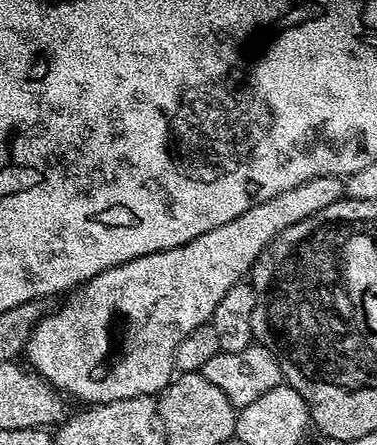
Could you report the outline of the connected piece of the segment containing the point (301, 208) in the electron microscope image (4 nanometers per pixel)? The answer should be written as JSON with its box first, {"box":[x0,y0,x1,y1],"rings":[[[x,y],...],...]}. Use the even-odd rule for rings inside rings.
{"box":[24,176,344,405],"rings":[[[313,176],[308,182],[304,182],[300,186],[292,186],[292,190],[284,190],[284,194],[276,194],[276,198],[268,198],[264,202],[260,202],[256,206],[252,206],[252,210],[244,210],[244,214],[240,214],[240,218],[236,218],[232,222],[228,222],[224,226],[216,226],[216,230],[208,230],[208,234],[200,234],[200,238],[192,238],[192,242],[184,242],[175,248],[168,250],[160,250],[156,254],[144,254],[135,260],[124,262],[120,266],[112,266],[108,270],[104,270],[100,274],[93,276],[91,280],[85,284],[78,285],[65,297],[66,300],[58,309],[47,311],[46,315],[38,321],[37,326],[32,330],[30,341],[24,349],[25,363],[29,365],[38,375],[43,376],[53,388],[65,394],[67,397],[75,396],[78,400],[86,400],[87,405],[111,404],[117,400],[124,398],[136,398],[137,396],[153,396],[157,397],[171,382],[175,375],[174,355],[176,354],[176,346],[180,346],[181,340],[188,334],[192,334],[192,330],[196,330],[196,326],[207,323],[210,315],[216,310],[220,298],[224,298],[224,294],[228,290],[232,290],[232,286],[236,286],[243,278],[251,275],[254,264],[258,261],[258,256],[262,253],[262,249],[267,248],[272,241],[280,235],[284,230],[288,230],[288,226],[292,226],[296,222],[300,222],[304,218],[316,215],[320,210],[324,210],[328,206],[332,206],[344,196],[344,184],[337,176]]]}

